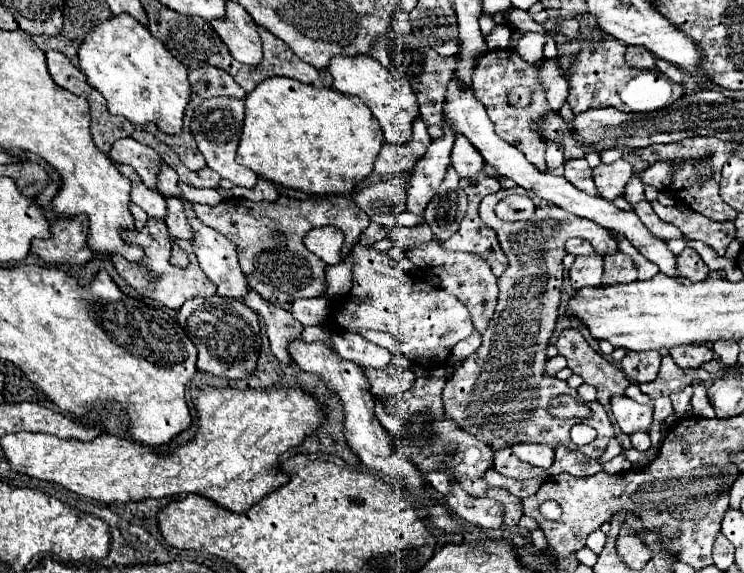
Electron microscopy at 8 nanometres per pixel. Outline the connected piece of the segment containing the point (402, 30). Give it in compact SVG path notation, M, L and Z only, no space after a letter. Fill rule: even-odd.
M396 10L394 20L392 20L392 30L394 30L398 36L410 36L410 34L412 34L410 20L408 20L408 16L406 16L402 10Z

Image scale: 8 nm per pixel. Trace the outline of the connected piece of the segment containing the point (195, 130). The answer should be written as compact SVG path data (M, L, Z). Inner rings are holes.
M210 98L206 100L192 118L192 134L198 144L198 150L204 154L208 168L220 174L220 178L230 180L236 186L242 188L254 188L258 176L248 170L246 166L240 166L236 162L236 150L240 144L240 132L242 132L242 120L244 120L244 102L234 98Z

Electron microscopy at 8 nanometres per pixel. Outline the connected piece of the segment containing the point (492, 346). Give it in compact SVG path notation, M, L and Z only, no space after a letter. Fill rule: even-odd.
M514 186L510 190L486 196L480 204L480 218L488 224L500 238L500 246L506 252L508 268L498 278L498 306L496 314L490 320L486 332L482 334L480 348L466 358L460 368L456 368L454 376L446 382L442 392L444 416L452 416L452 420L478 436L478 440L492 446L492 452L500 452L504 448L512 448L514 444L530 442L530 444L548 444L558 448L560 444L568 450L580 450L588 458L598 458L606 450L614 430L608 420L608 415L603 406L596 400L588 402L586 406L592 410L592 416L586 418L556 418L548 412L550 400L554 400L564 388L564 394L574 396L574 388L568 388L566 382L558 378L544 376L544 350L548 346L548 338L552 336L558 306L560 306L560 288L562 288L562 258L564 258L564 242L572 236L582 236L592 242L594 250L600 256L618 252L618 238L612 236L608 228L594 224L592 220L578 218L568 214L566 210L558 208L556 204L546 204L546 200L534 196L526 188ZM506 194L526 194L536 204L536 216L526 222L502 222L494 214L494 206ZM574 424L592 424L598 432L596 440L588 446L576 446L570 440L570 428ZM490 428L490 432L482 430Z

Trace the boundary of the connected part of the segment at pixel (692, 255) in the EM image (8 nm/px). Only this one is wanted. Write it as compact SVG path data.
M686 248L676 256L676 268L678 268L678 276L684 276L692 282L704 280L710 272L708 266L704 264L704 260L700 258L700 254L694 252L692 248Z

